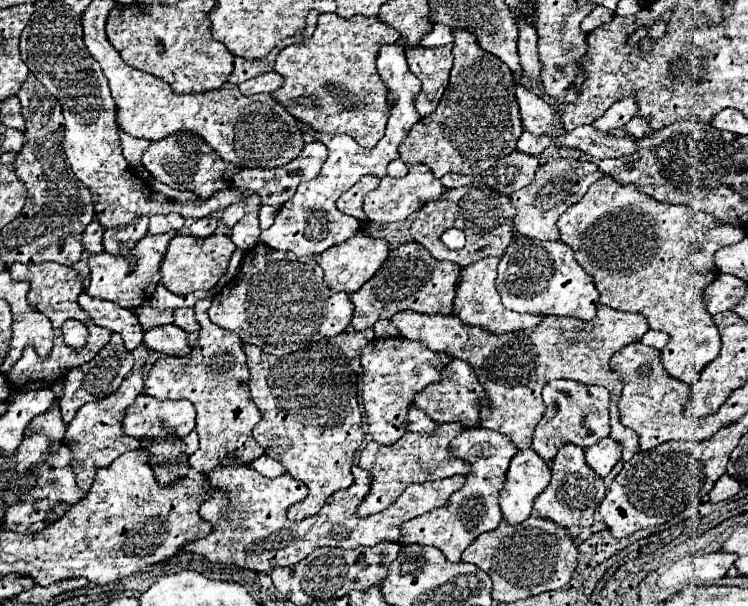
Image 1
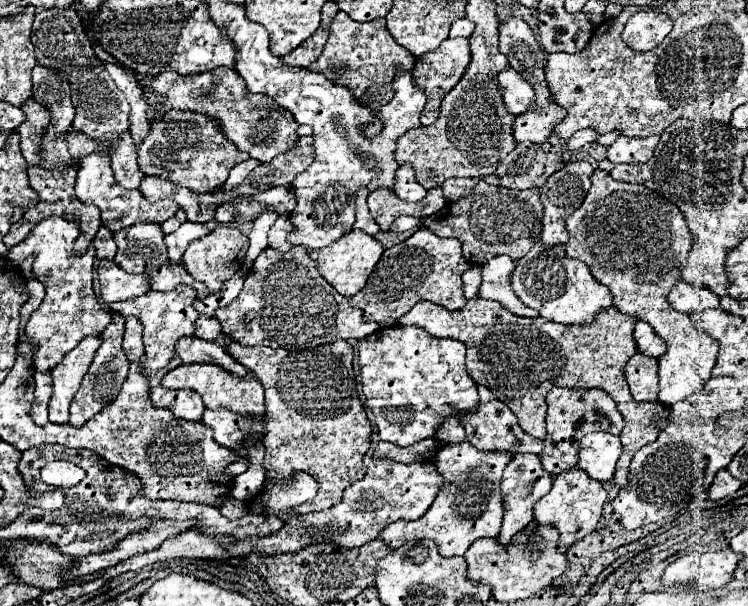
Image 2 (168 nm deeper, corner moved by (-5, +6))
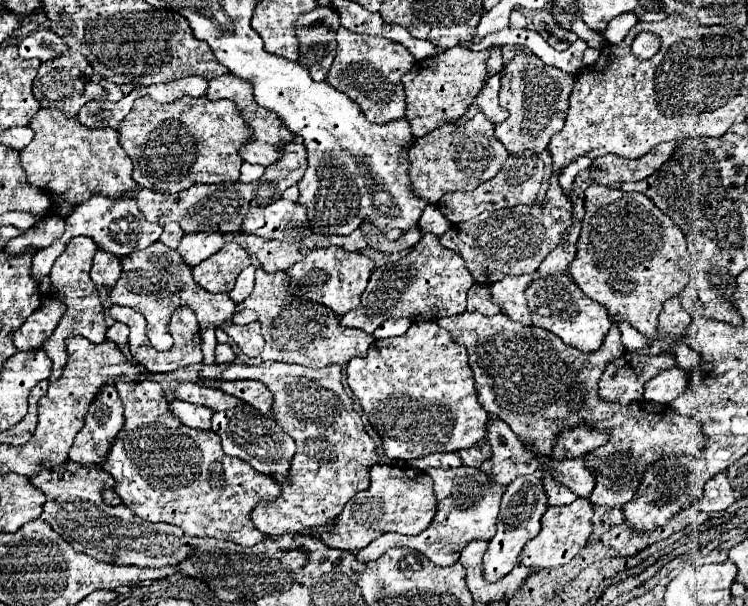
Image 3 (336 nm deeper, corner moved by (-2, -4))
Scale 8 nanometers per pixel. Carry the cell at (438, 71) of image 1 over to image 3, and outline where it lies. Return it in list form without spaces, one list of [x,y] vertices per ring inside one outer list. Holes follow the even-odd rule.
[[[455,46],[445,50],[437,58],[415,62],[413,70],[409,70],[401,80],[405,86],[405,102],[407,102],[405,116],[411,122],[415,138],[421,138],[433,132],[435,128],[447,122],[455,122],[469,110],[473,98],[479,94],[479,90],[487,80],[487,68],[485,68],[487,56],[489,56],[487,50],[473,52],[473,50]]]

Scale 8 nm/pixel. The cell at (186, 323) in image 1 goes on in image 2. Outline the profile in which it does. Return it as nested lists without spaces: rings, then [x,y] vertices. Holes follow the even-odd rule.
[[[198,316],[198,322],[196,322],[196,336],[200,336],[202,340],[210,340],[214,342],[216,338],[220,338],[222,334],[222,328],[218,324],[216,318],[206,318],[206,316]]]

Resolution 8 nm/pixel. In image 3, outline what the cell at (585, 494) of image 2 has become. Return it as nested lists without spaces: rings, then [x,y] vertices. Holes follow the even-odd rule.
[[[577,498],[575,502],[567,506],[551,506],[547,508],[547,514],[541,518],[541,532],[523,548],[521,564],[533,566],[533,568],[553,568],[561,564],[567,564],[573,560],[583,546],[587,544],[591,530],[593,530],[593,504],[589,498]]]

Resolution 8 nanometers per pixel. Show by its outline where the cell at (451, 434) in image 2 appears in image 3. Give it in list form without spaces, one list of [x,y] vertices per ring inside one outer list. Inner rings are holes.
[[[479,442],[477,446],[471,446],[469,450],[459,450],[459,456],[461,456],[461,460],[463,460],[465,466],[479,468],[481,462],[491,456],[491,450],[489,450],[489,446],[485,442]]]

